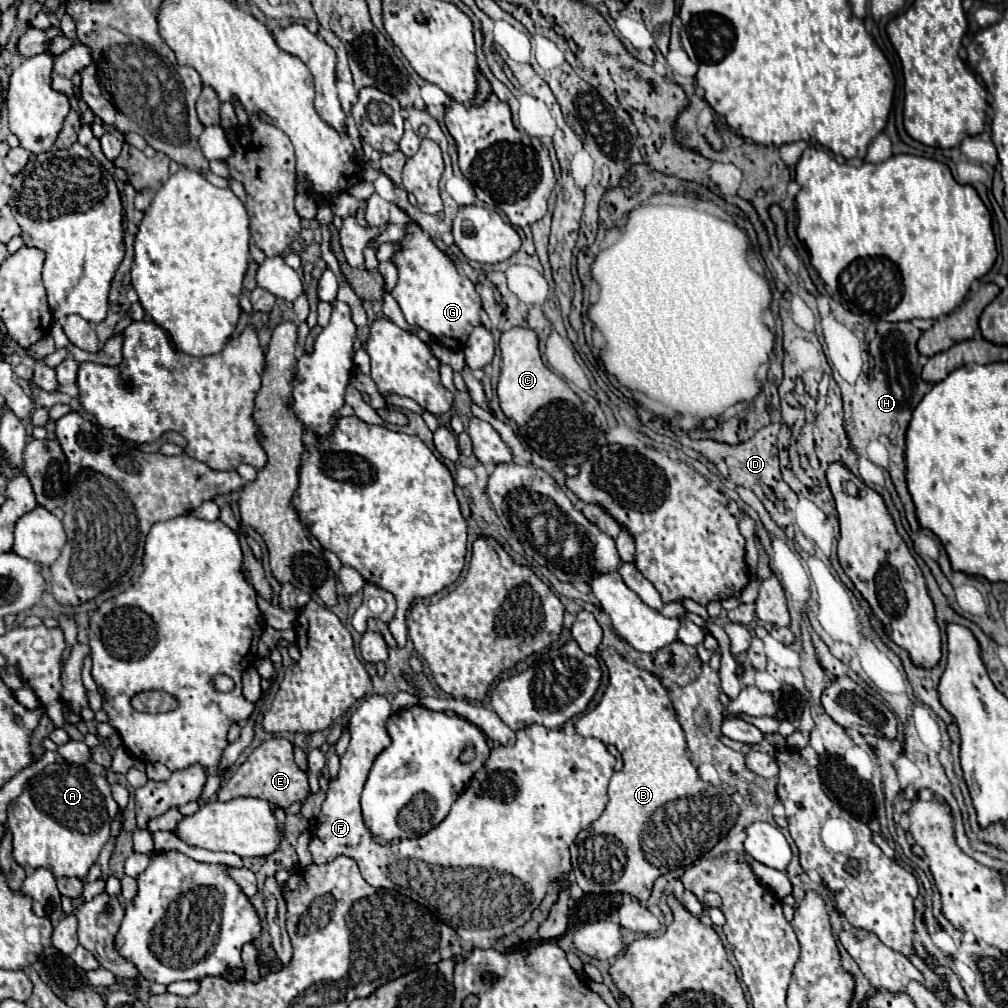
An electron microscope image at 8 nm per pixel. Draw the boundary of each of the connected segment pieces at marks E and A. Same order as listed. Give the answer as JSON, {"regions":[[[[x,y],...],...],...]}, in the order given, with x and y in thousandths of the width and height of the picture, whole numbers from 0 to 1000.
{"regions":[[[[269,732],[263,734],[259,740],[255,740],[249,750],[221,776],[221,780],[215,784],[215,794],[225,796],[231,792],[259,792],[265,794],[269,804],[285,802],[295,794],[303,794],[307,788],[305,768],[293,758],[291,754],[291,740],[285,732]]],[[[49,758],[35,772],[27,774],[27,788],[7,802],[7,819],[13,827],[13,849],[23,861],[45,861],[55,871],[84,871],[96,855],[108,831],[108,817],[118,800],[110,792],[108,776],[92,766],[74,760]]]]}

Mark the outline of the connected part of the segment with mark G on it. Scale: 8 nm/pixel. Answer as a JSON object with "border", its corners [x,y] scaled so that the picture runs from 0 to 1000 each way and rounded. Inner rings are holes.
{"border":[[[406,218],[402,222],[402,234],[396,238],[398,248],[388,254],[388,260],[394,264],[396,276],[388,294],[396,300],[402,317],[426,329],[436,341],[447,347],[457,347],[471,323],[475,323],[477,296],[471,290],[471,284],[465,276],[457,274],[449,258],[439,252],[418,226]]]}

